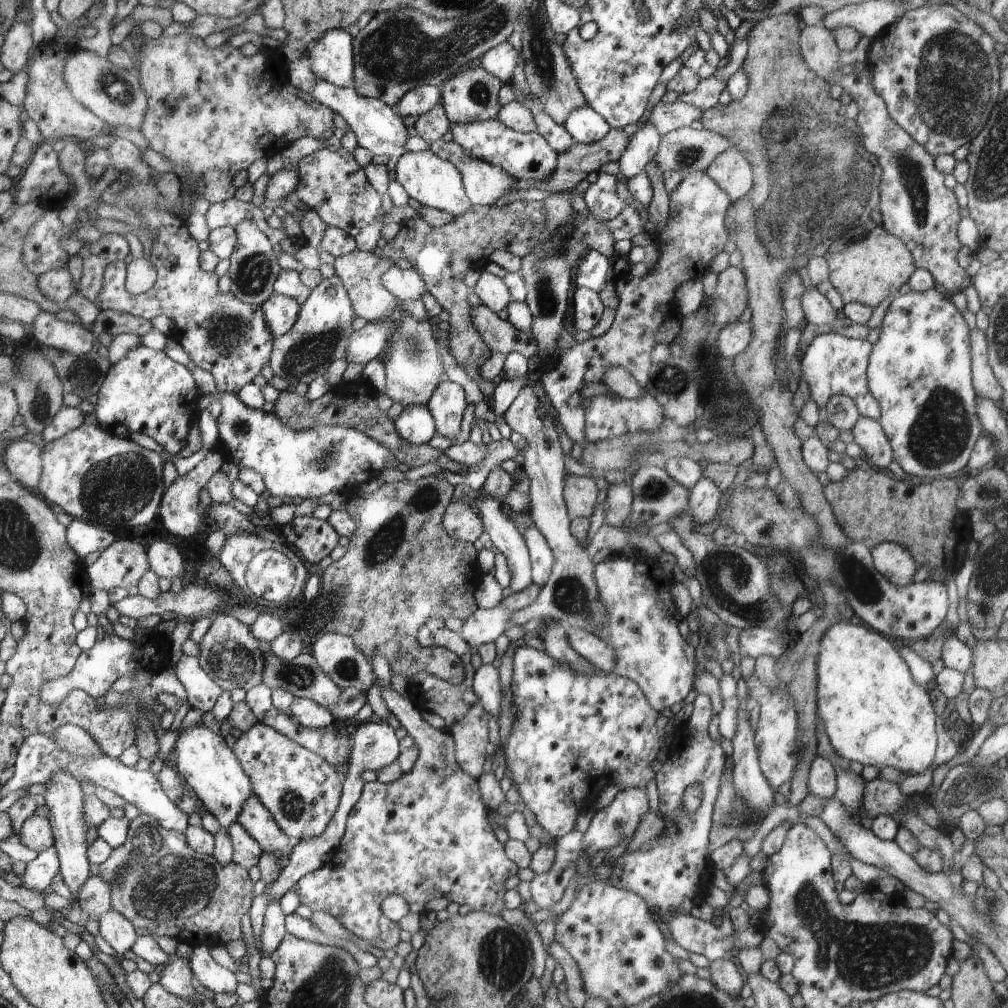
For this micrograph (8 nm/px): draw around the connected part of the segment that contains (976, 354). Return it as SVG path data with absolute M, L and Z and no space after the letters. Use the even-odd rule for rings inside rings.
M975 328L969 332L971 344L971 375L978 396L992 399L995 403L1003 400L1003 390L989 365L988 340L985 332Z

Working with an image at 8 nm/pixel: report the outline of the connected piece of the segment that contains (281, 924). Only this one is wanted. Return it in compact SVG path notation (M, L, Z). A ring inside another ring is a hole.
M272 901L266 909L262 930L258 934L258 948L270 956L287 935L285 927L285 912L280 901Z

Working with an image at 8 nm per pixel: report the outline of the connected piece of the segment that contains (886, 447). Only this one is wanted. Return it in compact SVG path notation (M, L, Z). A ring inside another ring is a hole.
M861 416L851 430L854 435L853 442L864 450L864 458L874 468L888 470L895 455L891 441L880 422Z

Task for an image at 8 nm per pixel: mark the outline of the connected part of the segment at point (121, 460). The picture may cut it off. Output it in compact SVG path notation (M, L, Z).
M82 423L59 439L41 446L41 455L38 492L59 511L74 519L118 529L120 524L126 522L130 522L130 526L148 524L154 520L156 512L159 512L158 504L161 504L160 498L163 498L165 491L162 484L162 458L132 440L122 440L102 424L87 426Z

